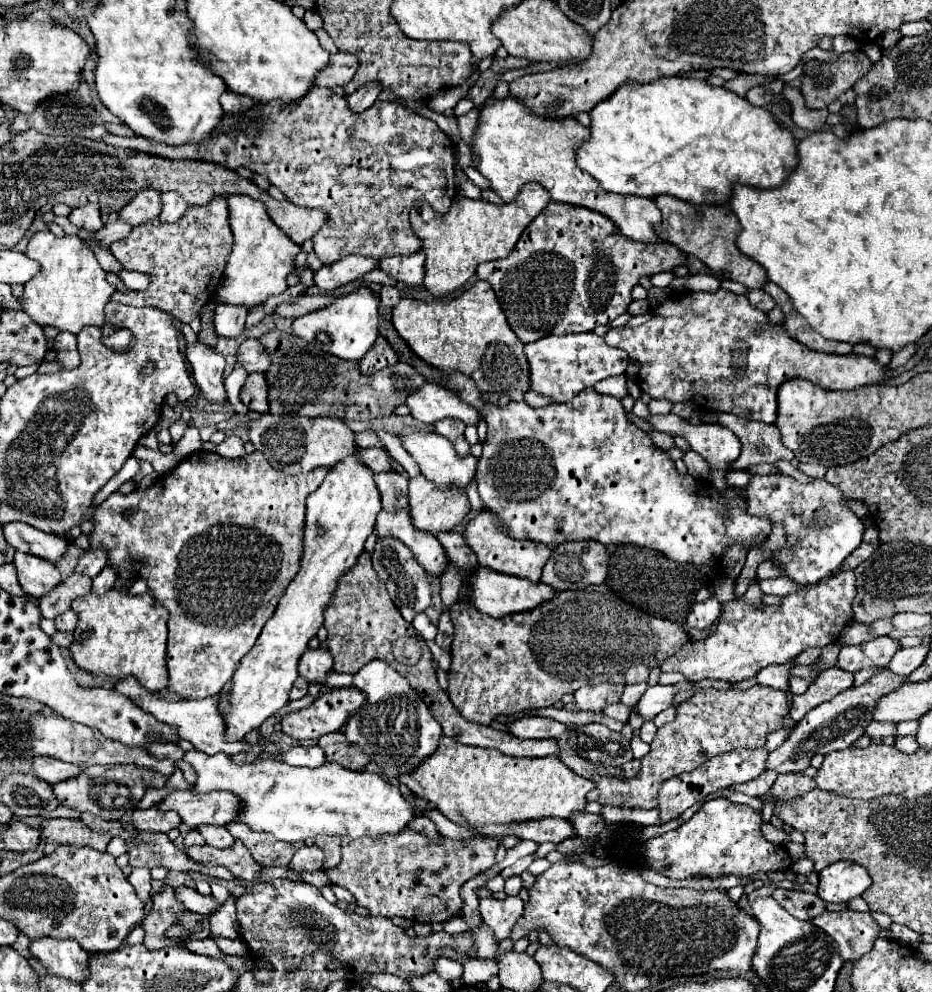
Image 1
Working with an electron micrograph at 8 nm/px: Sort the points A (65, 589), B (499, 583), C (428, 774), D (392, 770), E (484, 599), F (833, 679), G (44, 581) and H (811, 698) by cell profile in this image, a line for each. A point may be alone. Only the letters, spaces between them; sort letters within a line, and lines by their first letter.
A
B E
C
D
F H
G

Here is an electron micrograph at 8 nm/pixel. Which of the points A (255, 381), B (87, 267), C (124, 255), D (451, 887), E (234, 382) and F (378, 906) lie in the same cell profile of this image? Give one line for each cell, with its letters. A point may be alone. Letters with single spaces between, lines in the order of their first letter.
A
B
C
D F
E

